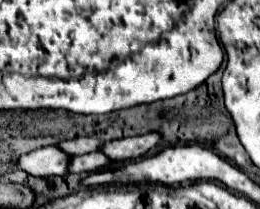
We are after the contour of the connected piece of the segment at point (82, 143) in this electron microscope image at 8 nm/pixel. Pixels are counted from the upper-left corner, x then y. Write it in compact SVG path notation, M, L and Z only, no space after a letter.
M73 138L73 140L63 140L57 144L57 148L61 148L65 154L71 154L71 156L95 152L99 146L101 146L101 140L97 138Z

